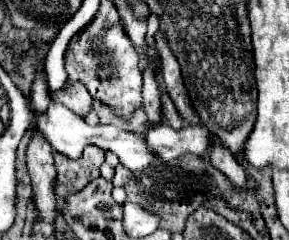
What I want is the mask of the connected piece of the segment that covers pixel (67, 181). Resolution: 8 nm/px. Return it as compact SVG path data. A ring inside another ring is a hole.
M88 145L80 159L68 159L62 153L54 153L54 163L58 171L56 193L60 193L60 197L66 197L70 193L78 193L84 189L84 185L100 177L98 169L104 163L104 151Z

